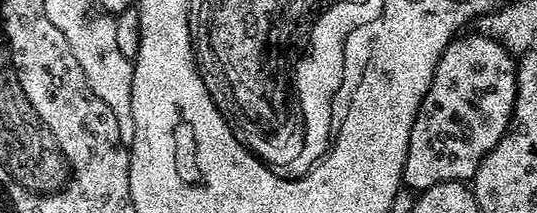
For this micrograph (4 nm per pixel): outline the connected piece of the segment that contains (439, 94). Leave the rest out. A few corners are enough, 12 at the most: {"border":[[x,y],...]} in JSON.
{"border":[[451,39],[413,120],[403,186],[474,179],[515,113],[517,62]]}

